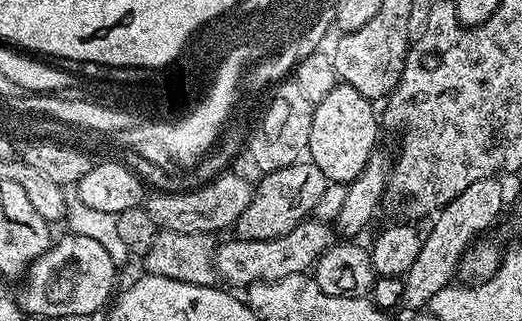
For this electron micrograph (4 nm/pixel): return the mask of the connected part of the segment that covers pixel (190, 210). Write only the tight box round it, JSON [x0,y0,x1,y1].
[143,173,255,233]

